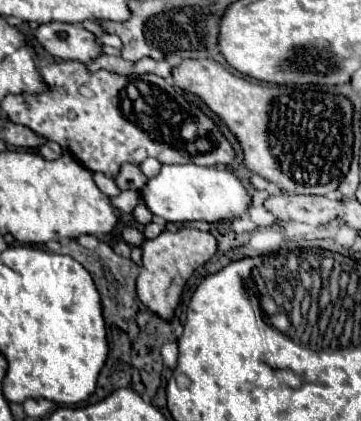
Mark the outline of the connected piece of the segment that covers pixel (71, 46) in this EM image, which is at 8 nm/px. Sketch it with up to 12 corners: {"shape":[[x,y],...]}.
{"shape":[[43,23],[33,35],[59,59],[101,55],[79,23]]}

